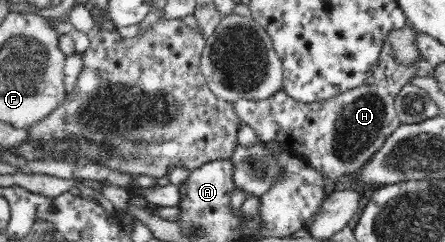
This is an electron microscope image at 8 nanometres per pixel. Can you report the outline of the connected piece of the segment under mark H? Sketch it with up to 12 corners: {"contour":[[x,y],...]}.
{"contour":[[389,41],[363,84],[303,103],[279,89],[232,103],[263,143],[329,181],[355,176],[402,123],[417,76]]}

